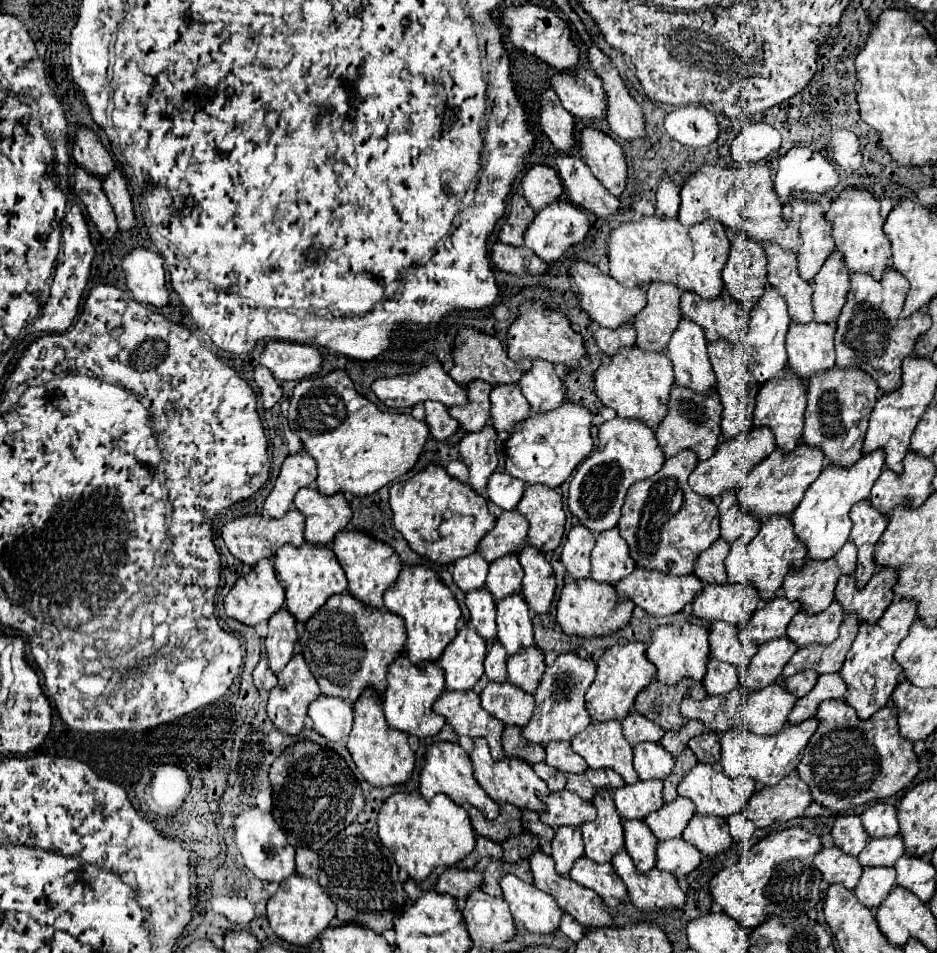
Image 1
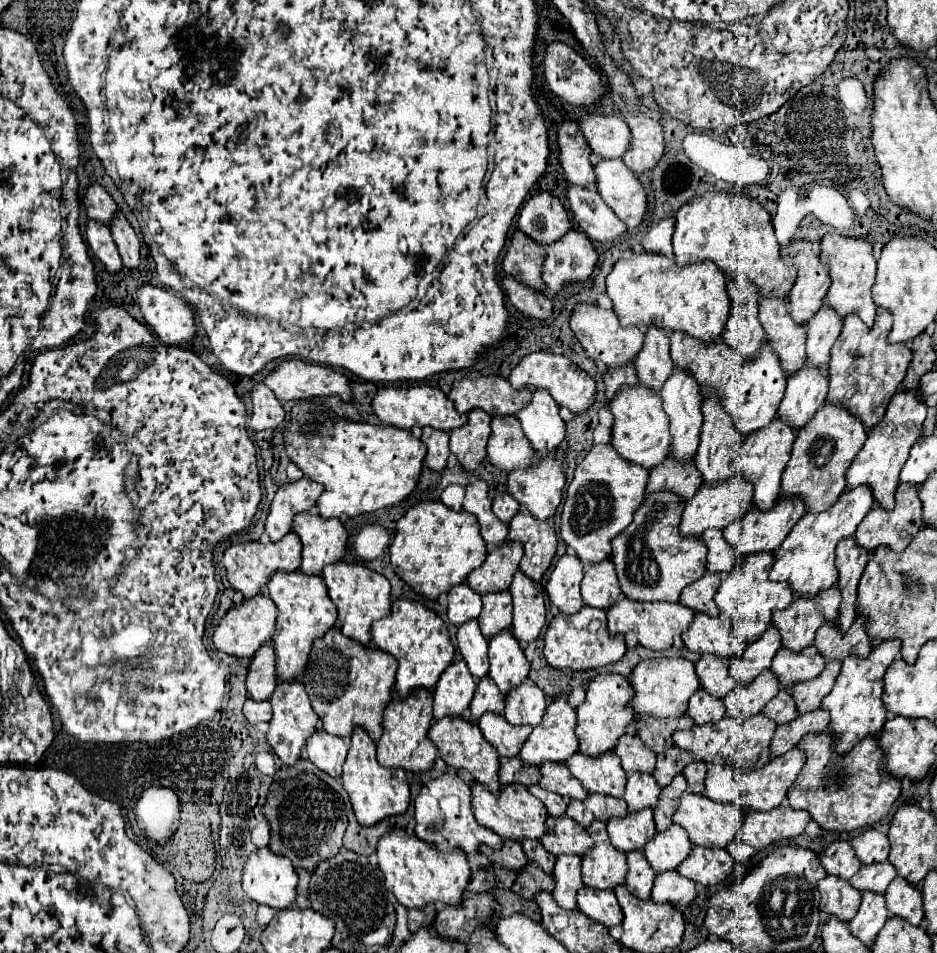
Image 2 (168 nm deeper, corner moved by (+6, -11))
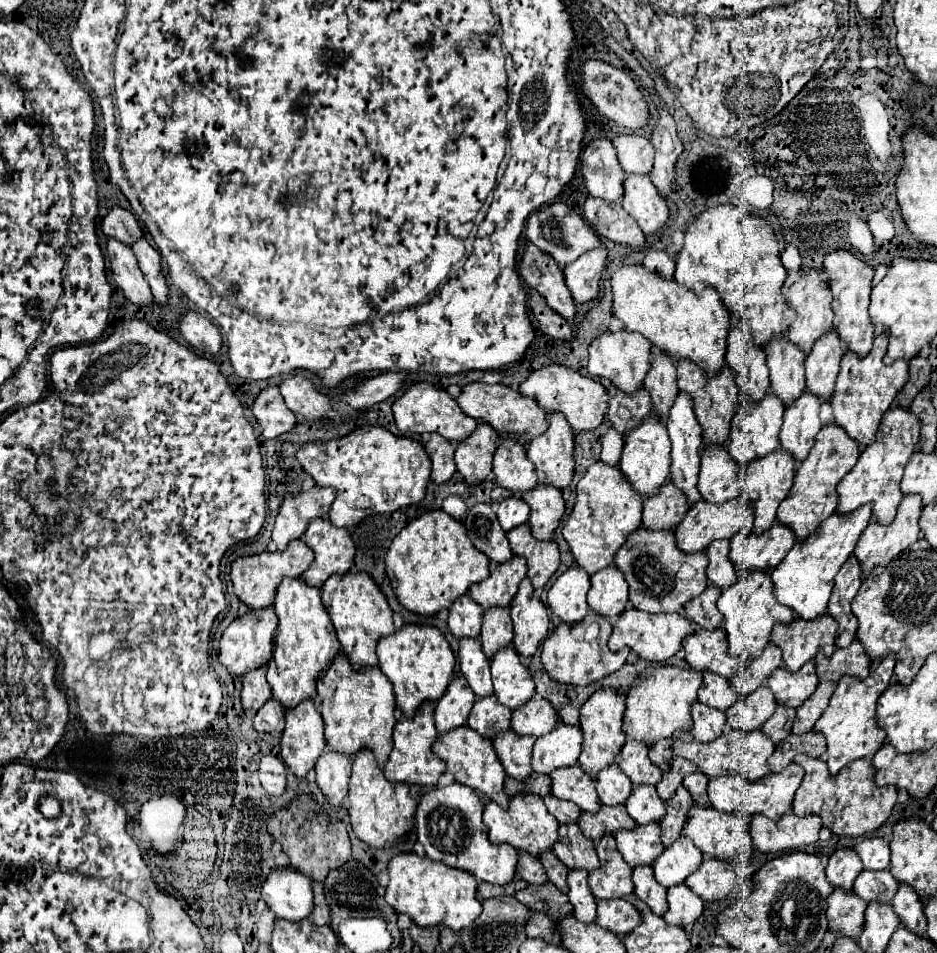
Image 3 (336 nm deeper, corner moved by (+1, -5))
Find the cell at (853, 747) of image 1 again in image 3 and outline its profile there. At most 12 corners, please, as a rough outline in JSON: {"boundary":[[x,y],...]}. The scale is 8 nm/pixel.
{"boundary":[[823,759],[805,771],[795,815],[819,815],[835,835],[859,837],[889,819],[895,787],[873,785],[869,759],[829,777]]}

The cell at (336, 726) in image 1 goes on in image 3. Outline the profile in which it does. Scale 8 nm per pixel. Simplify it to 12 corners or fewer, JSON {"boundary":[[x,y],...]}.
{"boundary":[[323,751],[315,773],[331,811],[347,795],[351,757]]}

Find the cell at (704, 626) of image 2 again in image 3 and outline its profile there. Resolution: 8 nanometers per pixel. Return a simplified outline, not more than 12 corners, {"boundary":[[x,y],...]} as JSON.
{"boundary":[[697,629],[683,641],[695,671],[731,679],[739,659],[723,629]]}

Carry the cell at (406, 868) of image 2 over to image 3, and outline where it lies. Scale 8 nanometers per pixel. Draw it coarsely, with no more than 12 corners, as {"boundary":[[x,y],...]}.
{"boundary":[[429,857],[389,863],[385,901],[419,927],[481,915],[477,879]]}

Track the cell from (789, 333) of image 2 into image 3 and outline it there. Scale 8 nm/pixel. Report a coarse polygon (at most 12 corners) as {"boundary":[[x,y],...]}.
{"boundary":[[785,337],[765,349],[769,389],[789,407],[805,391],[805,353]]}

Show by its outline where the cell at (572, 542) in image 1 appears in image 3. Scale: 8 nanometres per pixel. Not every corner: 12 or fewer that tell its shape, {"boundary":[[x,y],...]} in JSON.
{"boundary":[[569,567],[549,589],[549,607],[563,623],[587,615],[589,575]]}

